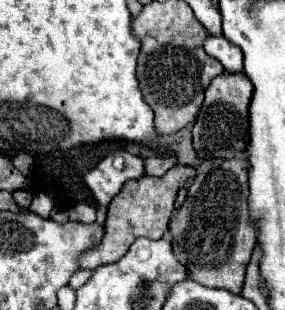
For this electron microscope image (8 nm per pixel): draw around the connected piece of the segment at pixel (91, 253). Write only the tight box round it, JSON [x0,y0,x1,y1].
[78,166,196,270]

